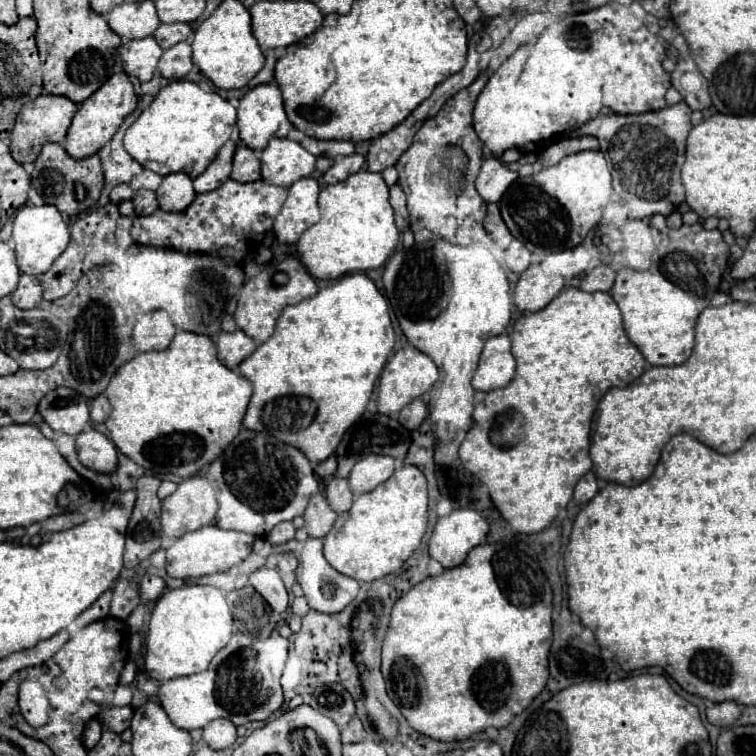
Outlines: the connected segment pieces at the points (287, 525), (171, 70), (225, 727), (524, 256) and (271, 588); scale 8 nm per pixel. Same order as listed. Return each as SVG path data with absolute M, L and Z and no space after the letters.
M283 521L283 523L279 523L279 525L269 533L269 541L271 541L273 545L279 545L279 543L291 541L293 535L295 535L293 523L291 523L291 521Z
M181 41L173 47L169 47L163 57L159 59L159 73L165 79L179 79L185 77L193 67L191 61L191 45L187 41Z
M221 717L221 719L215 719L211 721L205 729L203 729L203 743L211 749L225 749L225 747L231 747L235 743L237 735L235 735L235 727L229 719Z
M513 241L505 251L505 263L513 273L523 273L531 265L531 253L521 241Z
M261 567L255 573L251 573L251 585L265 597L265 601L271 605L275 613L285 613L289 607L289 593L279 577L277 569Z

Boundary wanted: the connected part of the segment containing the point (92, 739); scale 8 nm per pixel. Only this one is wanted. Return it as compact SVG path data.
M91 717L87 723L85 723L85 729L83 729L83 745L85 745L85 749L89 751L89 749L93 749L95 745L97 745L97 741L101 739L101 723L95 719L95 717Z

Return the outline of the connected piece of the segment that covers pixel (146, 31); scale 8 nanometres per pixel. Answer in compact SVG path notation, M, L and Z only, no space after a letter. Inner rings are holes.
M123 1L105 17L109 27L125 39L149 37L159 25L153 1Z

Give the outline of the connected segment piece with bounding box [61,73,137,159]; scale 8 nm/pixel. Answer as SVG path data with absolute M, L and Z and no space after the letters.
M115 73L111 75L101 89L97 89L97 93L93 93L93 97L85 99L81 105L77 105L77 113L71 121L69 133L65 137L65 141L61 143L61 147L71 155L71 157L87 157L91 153L95 153L101 145L105 145L113 133L117 131L117 127L121 125L121 121L125 119L125 115L129 115L137 105L137 97L133 93L133 85L127 73Z

